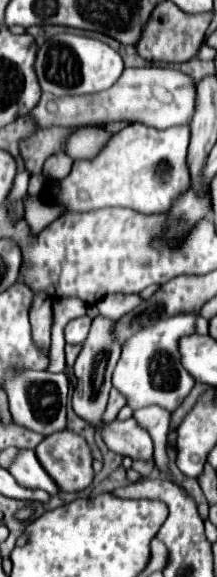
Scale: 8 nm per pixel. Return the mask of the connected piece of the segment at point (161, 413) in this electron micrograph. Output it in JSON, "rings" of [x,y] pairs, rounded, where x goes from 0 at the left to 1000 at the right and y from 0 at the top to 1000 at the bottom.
{"rings":[[[668,704],[622,711],[613,721],[696,749],[696,759],[714,766],[714,804],[742,815],[770,815],[760,769],[770,769],[770,749],[779,749],[779,714],[733,704]]]}

